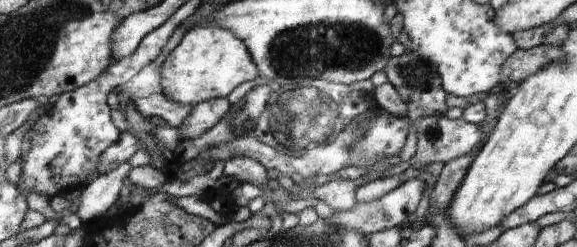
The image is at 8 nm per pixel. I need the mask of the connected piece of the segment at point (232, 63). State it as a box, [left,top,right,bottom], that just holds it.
[161,23,257,105]

